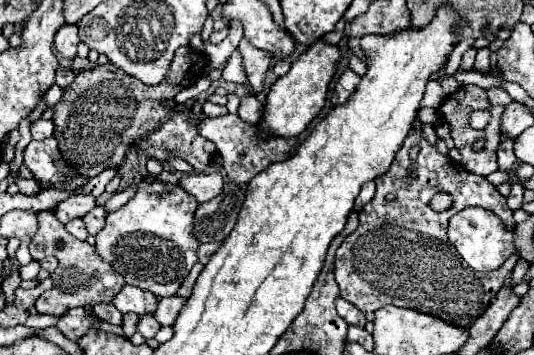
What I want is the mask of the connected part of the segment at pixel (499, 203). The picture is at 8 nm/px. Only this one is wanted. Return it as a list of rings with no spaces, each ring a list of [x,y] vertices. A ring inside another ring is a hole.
[[[414,128],[410,130],[392,160],[392,166],[374,180],[376,196],[360,210],[358,228],[344,238],[342,246],[336,250],[334,278],[344,300],[362,312],[376,312],[378,308],[392,304],[432,314],[458,326],[470,326],[488,308],[492,296],[506,284],[508,272],[516,266],[518,256],[512,254],[492,272],[472,270],[460,258],[456,248],[450,246],[446,236],[448,220],[464,208],[480,206],[494,212],[504,222],[506,230],[514,230],[516,222],[512,218],[512,210],[506,206],[506,198],[500,196],[496,186],[486,178],[464,170],[460,164],[454,164],[456,162],[440,154],[436,146],[422,136],[422,132]],[[412,144],[420,144],[416,160],[410,160],[408,154]],[[438,192],[448,192],[452,196],[454,206],[450,210],[434,212],[428,206],[430,198]],[[388,194],[394,194],[396,200],[386,200],[384,196]]]

